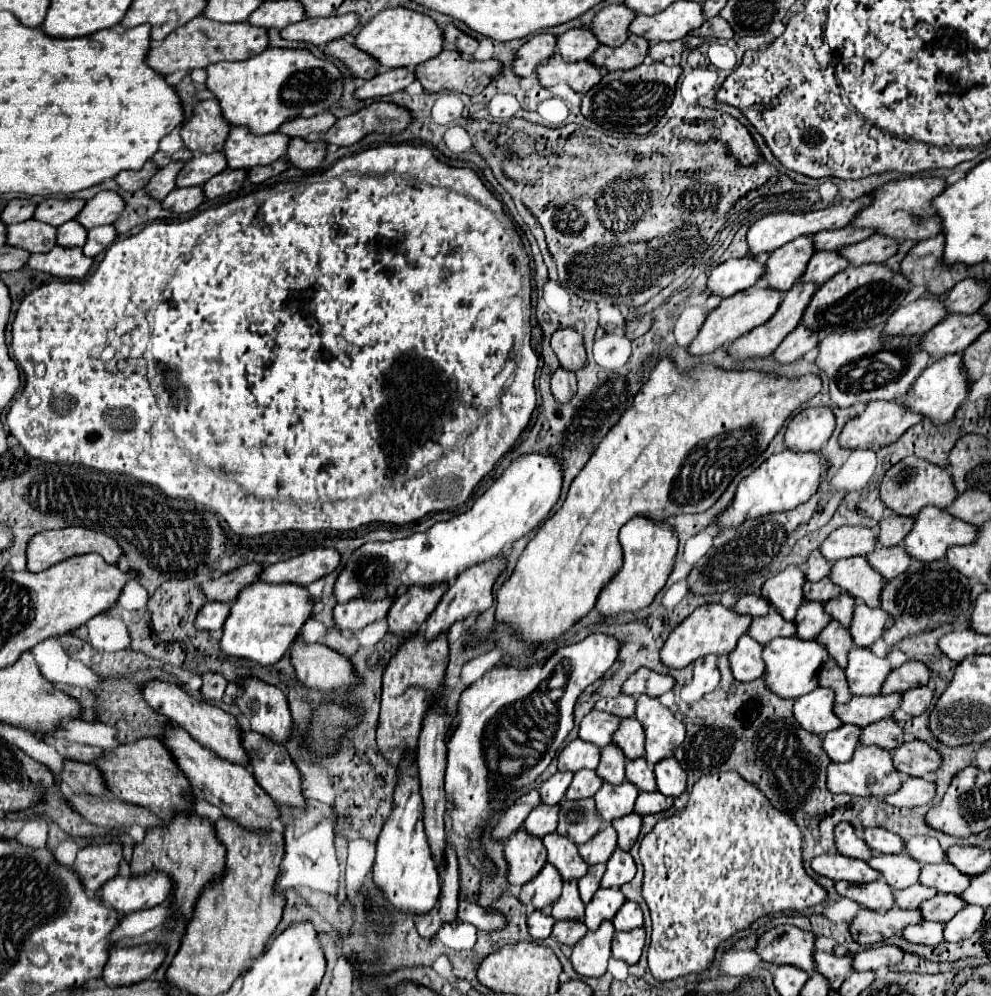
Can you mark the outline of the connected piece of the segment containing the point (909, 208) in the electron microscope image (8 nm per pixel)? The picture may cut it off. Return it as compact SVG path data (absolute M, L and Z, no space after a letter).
M908 177L902 181L890 181L874 191L876 201L870 207L864 207L858 217L850 223L854 227L874 227L876 233L894 237L898 241L914 239L922 241L928 237L936 237L942 231L942 221L934 217L932 199L942 195L948 183L940 177Z

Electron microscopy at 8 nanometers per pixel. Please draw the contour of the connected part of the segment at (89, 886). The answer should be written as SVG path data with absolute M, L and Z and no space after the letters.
M104 843L104 845L88 845L78 851L78 857L72 869L80 875L86 893L94 897L106 881L118 875L118 867L124 861L120 843Z

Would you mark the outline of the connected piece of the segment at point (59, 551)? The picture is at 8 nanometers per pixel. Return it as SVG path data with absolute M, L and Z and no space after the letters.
M66 527L66 529L58 529L58 531L38 533L30 541L28 553L26 553L28 555L28 571L44 571L44 569L68 559L68 557L86 555L86 553L98 553L110 565L116 565L120 555L124 555L118 541L114 541L110 535L104 535L104 533L98 533L98 531L92 531L92 529L82 529L82 527Z

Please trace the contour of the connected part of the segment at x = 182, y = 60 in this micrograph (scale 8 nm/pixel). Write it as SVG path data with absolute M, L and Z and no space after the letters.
M198 15L188 25L178 27L158 45L152 45L146 55L146 65L154 67L160 75L172 75L174 71L194 71L206 69L218 61L244 61L268 47L268 33L262 27L252 27L248 23L218 23Z

